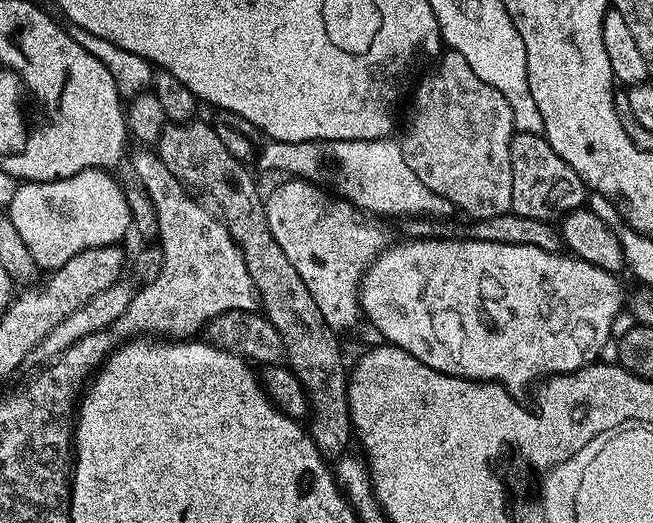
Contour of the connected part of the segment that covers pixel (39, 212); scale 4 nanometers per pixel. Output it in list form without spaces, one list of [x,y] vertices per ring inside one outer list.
[[[91,168],[82,170],[65,180],[51,180],[45,184],[33,184],[24,182],[19,185],[14,194],[14,198],[6,206],[8,217],[14,222],[14,230],[22,238],[26,250],[34,258],[37,269],[55,270],[60,268],[74,254],[82,254],[84,250],[90,250],[96,247],[97,243],[105,239],[104,232],[95,224],[96,215],[103,210],[108,216],[117,216],[125,222],[131,221],[130,206],[125,189],[120,189],[120,184],[115,180],[111,171],[103,168]]]

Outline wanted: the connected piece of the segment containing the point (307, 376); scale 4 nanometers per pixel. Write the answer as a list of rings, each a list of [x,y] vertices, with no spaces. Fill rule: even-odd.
[[[193,118],[186,124],[165,124],[154,148],[166,170],[170,170],[181,184],[216,199],[219,215],[242,250],[242,258],[246,258],[250,278],[254,278],[254,286],[260,295],[263,315],[282,338],[287,367],[308,392],[310,419],[306,427],[314,446],[318,446],[326,458],[345,455],[349,451],[348,443],[353,443],[354,429],[348,405],[350,372],[347,367],[344,369],[341,337],[322,318],[322,310],[318,310],[314,298],[310,298],[306,282],[298,278],[298,270],[294,270],[290,258],[282,254],[282,246],[274,242],[264,209],[265,197],[256,189],[256,180],[248,173],[249,165],[230,154],[222,146],[213,125],[203,124],[200,118]]]

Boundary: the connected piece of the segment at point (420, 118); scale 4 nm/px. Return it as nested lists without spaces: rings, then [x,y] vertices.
[[[445,51],[435,61],[435,68],[436,72],[429,71],[429,76],[425,75],[415,85],[412,109],[408,112],[408,121],[402,124],[404,137],[399,137],[398,143],[406,158],[406,166],[410,166],[410,170],[430,186],[430,190],[446,198],[453,209],[461,208],[472,220],[489,220],[511,212],[514,174],[510,142],[514,135],[514,114],[510,110],[510,102],[506,102],[494,86],[486,86],[486,82],[470,70],[470,62],[466,62],[462,54]]]

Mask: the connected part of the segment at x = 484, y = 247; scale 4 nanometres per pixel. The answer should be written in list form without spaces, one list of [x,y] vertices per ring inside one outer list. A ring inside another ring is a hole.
[[[471,238],[453,239],[405,239],[405,244],[393,243],[384,249],[366,271],[360,280],[360,310],[367,323],[381,331],[383,339],[395,348],[406,350],[418,358],[426,366],[438,370],[442,374],[457,376],[463,380],[478,380],[491,382],[505,388],[512,396],[520,398],[522,394],[537,382],[549,376],[561,376],[573,372],[586,365],[599,361],[602,346],[613,339],[612,327],[620,316],[620,311],[626,308],[626,292],[620,285],[620,276],[615,272],[607,272],[585,260],[577,260],[571,254],[563,251],[547,252],[538,250],[538,246],[510,246],[506,242],[486,242]]]

